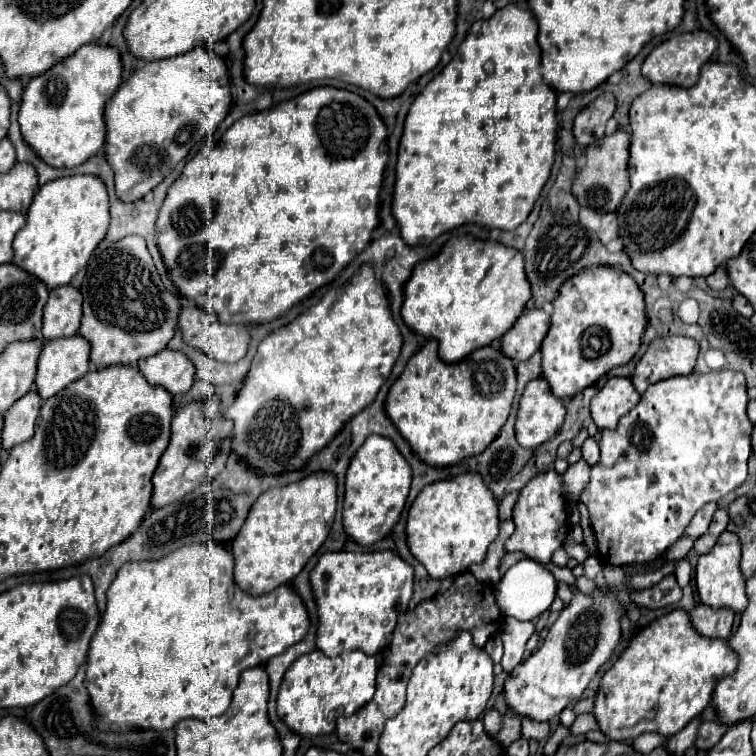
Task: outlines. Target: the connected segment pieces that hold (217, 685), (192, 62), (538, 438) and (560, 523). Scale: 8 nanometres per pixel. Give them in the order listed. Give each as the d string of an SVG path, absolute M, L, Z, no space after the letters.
M188 544L188 546L174 550L170 556L164 556L164 560L160 558L154 562L148 562L148 560L130 562L118 570L114 582L110 584L110 588L106 592L106 598L108 598L106 612L100 620L100 626L98 626L98 630L90 642L90 650L88 650L88 668L86 668L84 686L90 694L90 706L94 712L94 728L104 730L104 732L130 732L130 730L158 730L160 732L160 730L174 728L184 718L212 720L216 716L222 716L232 702L232 692L244 670L264 664L270 656L282 654L288 646L296 644L298 640L302 640L306 636L308 626L310 626L308 612L306 612L306 606L302 604L300 596L294 594L290 586L280 586L272 594L254 598L236 588L236 584L232 580L232 572L234 572L234 558L232 558L230 550L226 550L224 546L212 546L212 544Z
M202 46L136 70L104 108L104 148L114 170L116 196L122 202L134 202L152 192L186 158L190 148L224 120L230 102L232 86L225 59Z
M544 378L528 382L516 414L518 444L522 444L522 448L540 446L560 430L564 416L564 404L552 394Z
M554 470L534 476L522 490L512 510L512 520L516 524L514 534L506 540L506 552L524 552L528 558L548 564L554 550L562 548L568 536L568 512L566 498L562 494L562 476Z

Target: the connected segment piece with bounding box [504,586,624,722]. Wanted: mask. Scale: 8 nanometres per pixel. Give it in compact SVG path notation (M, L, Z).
M608 586L586 596L576 592L572 602L562 610L560 618L548 630L544 644L520 662L504 682L504 702L510 712L520 718L546 722L560 714L570 702L576 702L586 690L588 682L596 676L598 668L610 658L620 640L620 618L624 606L610 592Z

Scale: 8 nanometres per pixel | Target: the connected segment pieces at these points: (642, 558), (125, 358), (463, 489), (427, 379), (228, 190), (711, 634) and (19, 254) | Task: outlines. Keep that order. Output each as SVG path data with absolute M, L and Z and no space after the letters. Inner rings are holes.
M718 370L718 372L708 372L708 374L698 374L692 372L688 376L676 376L668 378L662 382L652 384L642 396L640 402L626 414L622 416L620 424L616 430L604 430L600 438L600 460L592 466L590 472L590 482L582 490L580 500L586 504L590 512L590 522L596 538L596 548L598 548L598 560L602 564L614 564L614 566L630 566L630 564L652 564L658 558L664 556L664 552L684 534L686 526L694 518L694 514L702 508L706 502L718 502L722 496L734 492L738 486L744 484L746 474L748 474L748 456L750 456L750 434L752 434L752 422L746 416L746 404L748 404L748 394L746 394L746 380L742 372L734 370Z
M126 236L94 256L80 292L84 296L84 316L78 334L90 342L90 362L98 370L114 364L134 366L140 358L162 352L174 336L180 298L164 288L140 236Z
M466 472L450 480L440 480L434 484L428 484L422 488L422 492L416 496L406 522L406 544L412 552L412 556L426 568L426 572L436 578L452 578L468 570L470 564L478 564L486 558L488 546L498 536L498 502L492 496L492 492L482 482L482 476L476 472Z
M428 340L406 364L400 378L390 386L386 396L386 414L390 416L392 424L398 428L404 440L412 446L412 450L420 456L422 462L446 468L454 466L470 456L482 452L494 436L498 436L502 424L506 424L512 400L516 392L516 370L508 356L492 346L478 348L464 360L456 364L448 364L438 356L438 342Z
M314 88L304 92L292 100L280 102L264 112L256 112L250 116L240 118L228 128L218 146L204 146L190 162L186 162L180 178L168 188L164 204L160 208L160 216L156 222L158 234L158 248L162 260L168 268L172 282L176 284L178 292L198 304L200 308L214 312L218 320L230 324L264 324L270 322L284 312L288 312L294 304L308 298L314 290L330 284L340 270L344 270L372 240L372 232L378 226L378 194L382 186L384 166L388 162L388 148L386 148L386 126L378 116L376 108L360 98L354 92L340 90L340 88Z
M698 604L696 608L692 608L688 612L690 616L690 624L708 638L720 638L720 640L728 640L730 632L732 632L732 624L734 624L734 612L722 608L722 610L714 610L710 606Z
M66 176L38 188L26 212L26 224L16 234L12 264L38 276L48 290L70 284L108 232L108 194L98 176Z

